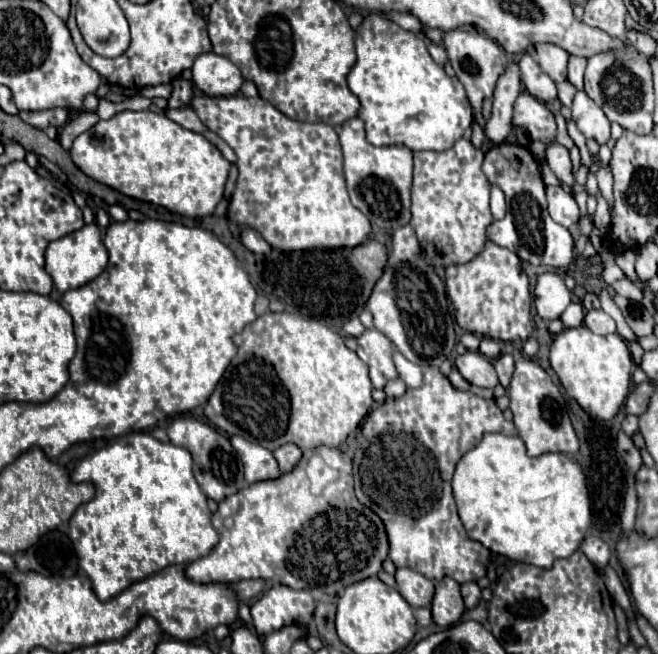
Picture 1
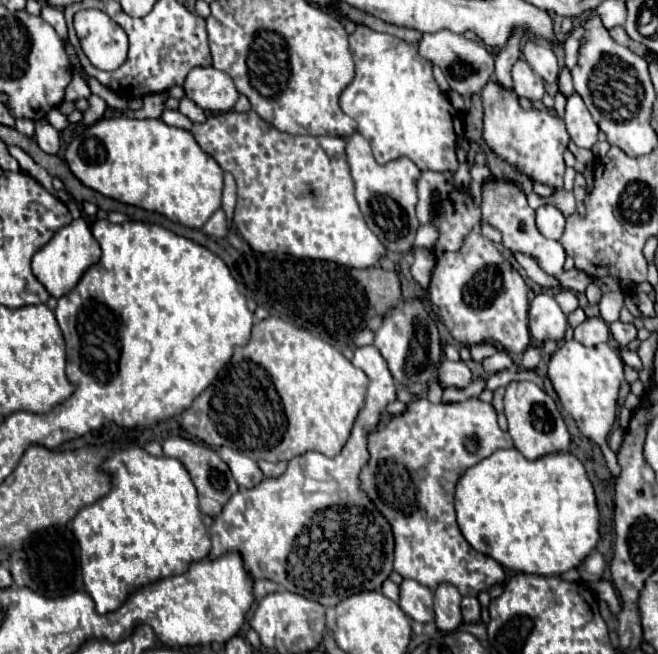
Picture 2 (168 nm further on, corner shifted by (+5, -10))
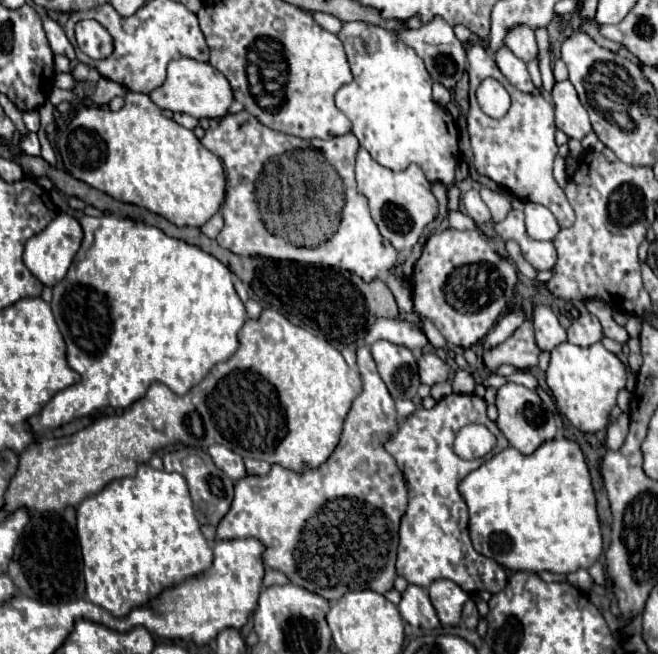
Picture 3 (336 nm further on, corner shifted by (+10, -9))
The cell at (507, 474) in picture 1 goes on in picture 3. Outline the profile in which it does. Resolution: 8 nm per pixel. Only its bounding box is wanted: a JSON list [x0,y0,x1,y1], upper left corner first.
[458,437,602,573]

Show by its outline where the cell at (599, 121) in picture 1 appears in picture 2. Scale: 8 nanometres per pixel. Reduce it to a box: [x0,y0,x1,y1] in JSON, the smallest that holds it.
[563,92,599,148]

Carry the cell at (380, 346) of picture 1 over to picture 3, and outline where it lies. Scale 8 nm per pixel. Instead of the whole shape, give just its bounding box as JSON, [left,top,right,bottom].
[216,345,408,603]

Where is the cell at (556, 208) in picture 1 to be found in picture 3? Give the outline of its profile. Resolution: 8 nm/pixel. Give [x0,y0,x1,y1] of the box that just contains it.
[524,201,560,241]

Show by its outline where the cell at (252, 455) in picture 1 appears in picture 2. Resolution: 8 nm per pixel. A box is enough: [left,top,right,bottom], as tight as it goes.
[219,446,263,488]

